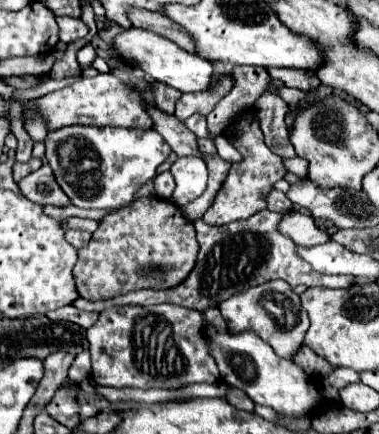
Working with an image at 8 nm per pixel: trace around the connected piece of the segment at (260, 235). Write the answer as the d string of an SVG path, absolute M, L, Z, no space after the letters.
M270 209L258 211L256 215L244 219L244 221L232 221L228 225L208 225L202 217L198 217L194 221L194 229L196 229L196 237L200 243L200 253L196 259L194 269L190 271L190 275L176 287L172 289L140 289L136 293L128 293L128 295L120 295L116 299L108 299L108 301L88 301L78 297L74 301L76 307L84 309L84 311L104 311L106 307L112 305L154 305L154 303L178 303L184 305L188 309L196 309L196 311L206 311L208 307L218 307L222 301L226 301L228 297L262 285L266 281L272 279L282 279L286 281L290 287L296 285L306 285L306 287L332 287L332 289L344 289L350 287L354 283L354 277L348 275L320 275L316 273L302 257L296 257L296 245L278 233L276 223L280 221L280 213L274 213Z

